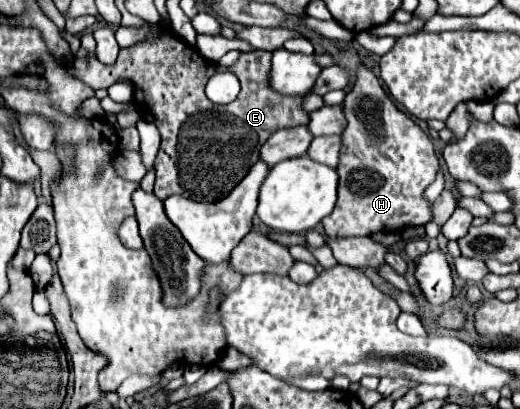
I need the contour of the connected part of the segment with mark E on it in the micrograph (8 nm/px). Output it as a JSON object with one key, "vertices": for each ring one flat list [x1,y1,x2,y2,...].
{"vertices":[[166,29,144,43,122,49,112,67,92,57,72,61,68,71,92,89,110,87,120,79,128,79,134,85,134,109,144,121,154,123,162,135,154,165,154,195,162,201,170,195,182,195,192,201,212,203,226,197,248,175,260,157,260,147,272,133,308,123,310,113,300,109,306,95,282,97,282,93,272,89,268,81,270,59,272,53,268,51,242,53,238,63,228,67,242,85,240,95,228,105,216,105,204,93,208,79,220,71,218,65,204,59,192,45]]}

